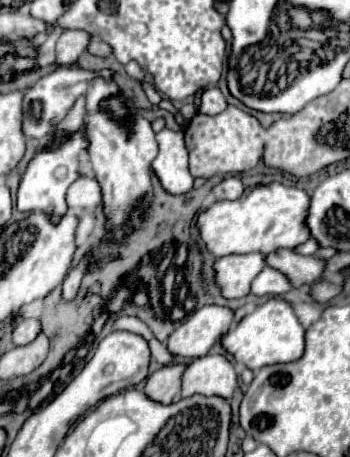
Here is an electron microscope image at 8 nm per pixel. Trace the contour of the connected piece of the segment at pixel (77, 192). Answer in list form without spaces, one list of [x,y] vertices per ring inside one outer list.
[[[80,176],[80,180],[76,180],[76,184],[72,184],[72,188],[68,190],[68,206],[70,208],[92,210],[100,204],[102,204],[100,186],[96,184],[94,178]]]

